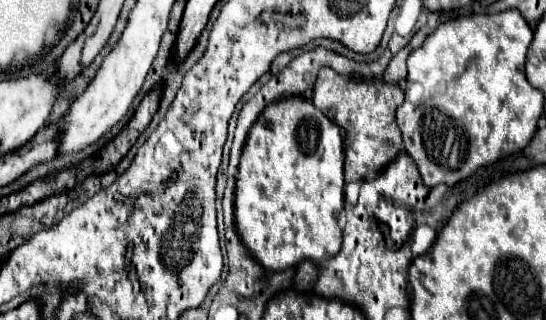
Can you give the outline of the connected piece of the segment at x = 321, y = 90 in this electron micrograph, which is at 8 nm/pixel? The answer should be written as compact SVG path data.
M322 67L314 85L312 101L324 115L346 131L346 183L358 181L370 171L382 169L402 151L402 133L396 123L396 109L404 101L404 91L398 83L386 83L384 79L358 81L348 75L340 75L330 67Z

